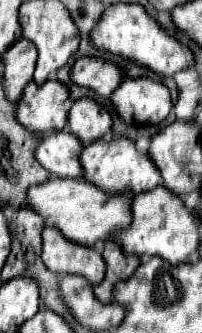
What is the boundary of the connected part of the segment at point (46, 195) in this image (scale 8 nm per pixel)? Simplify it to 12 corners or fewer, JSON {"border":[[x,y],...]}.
{"border":[[83,178],[29,188],[27,208],[93,246],[131,224],[133,194]]}

